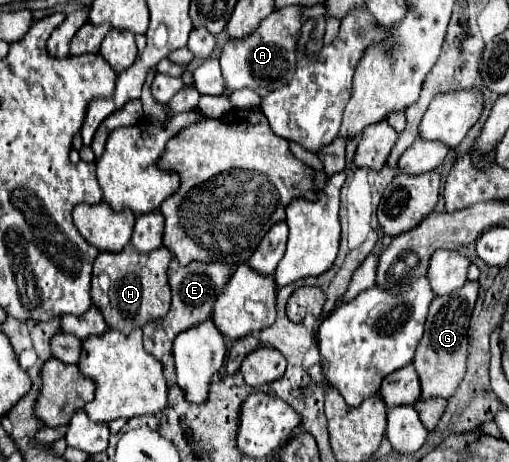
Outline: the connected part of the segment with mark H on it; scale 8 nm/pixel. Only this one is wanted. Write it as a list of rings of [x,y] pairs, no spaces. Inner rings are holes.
[[[128,244],[120,252],[100,252],[94,262],[92,276],[92,302],[100,308],[110,328],[118,328],[120,332],[132,332],[136,326],[144,326],[154,318],[166,316],[170,308],[170,288],[166,268],[172,260],[172,254],[162,246],[154,252],[138,252],[132,244]],[[102,274],[110,280],[102,284]]]

